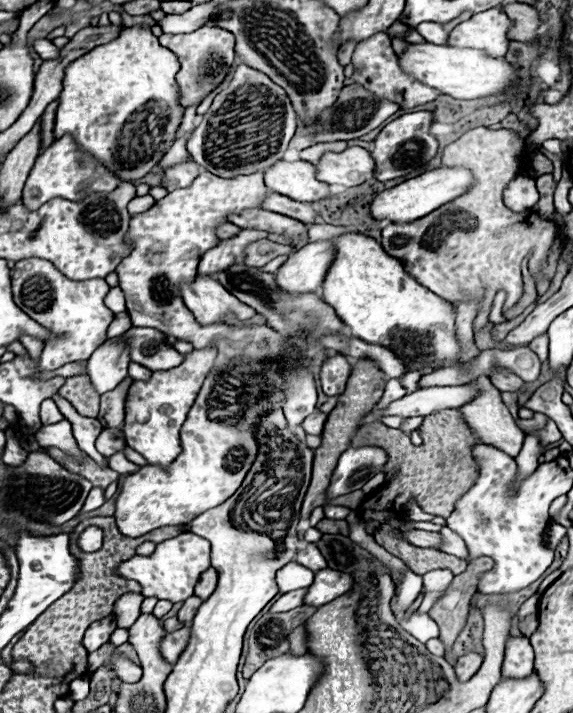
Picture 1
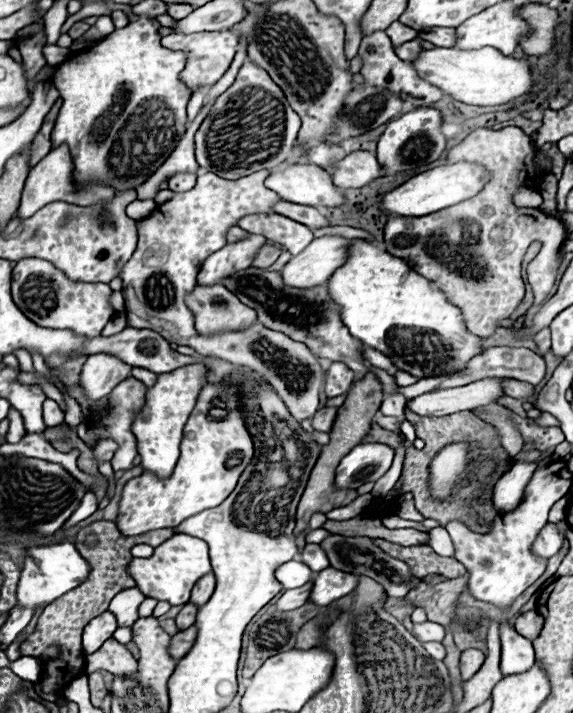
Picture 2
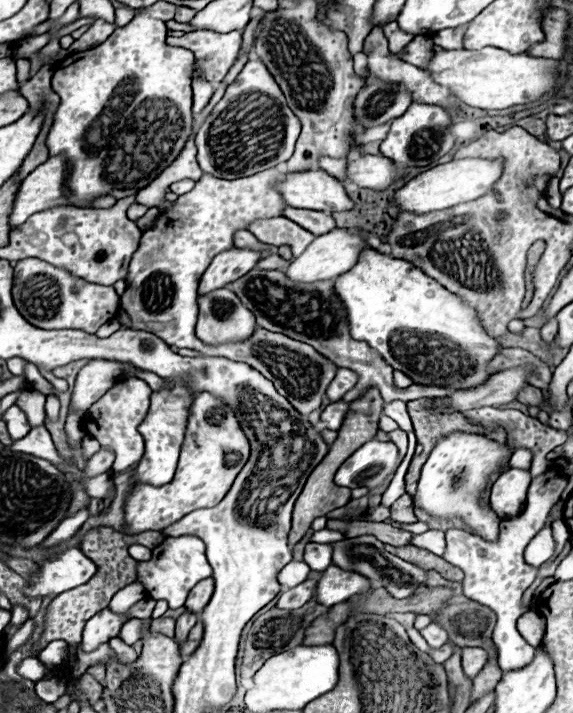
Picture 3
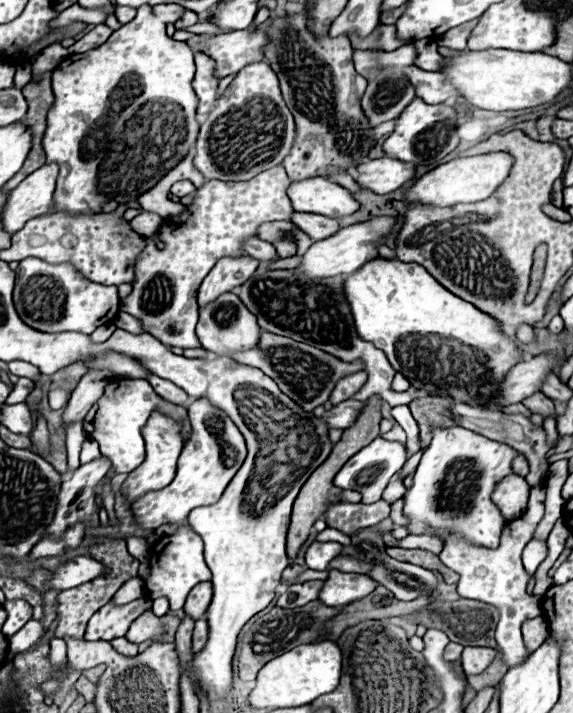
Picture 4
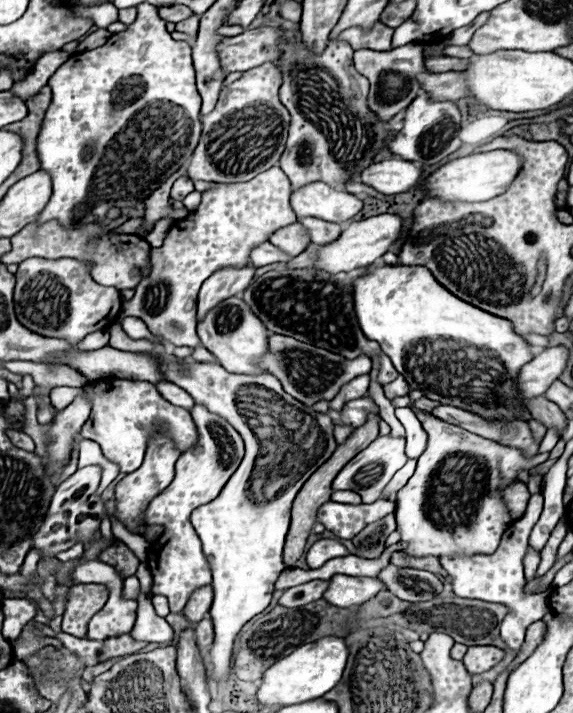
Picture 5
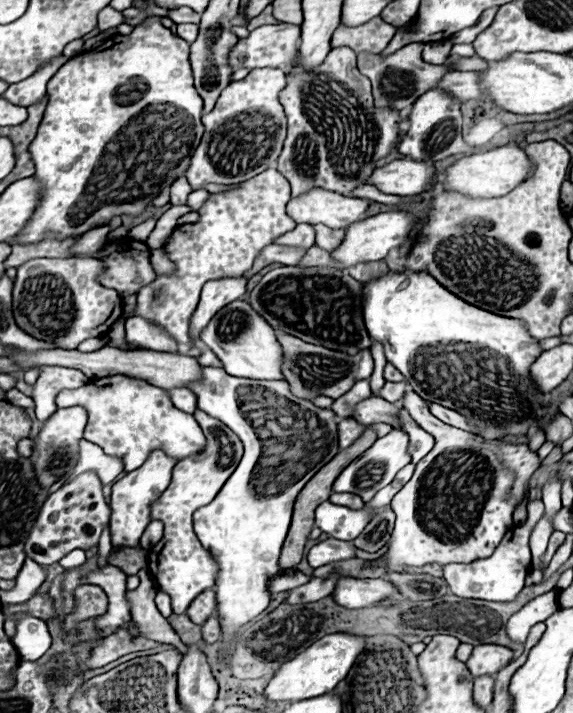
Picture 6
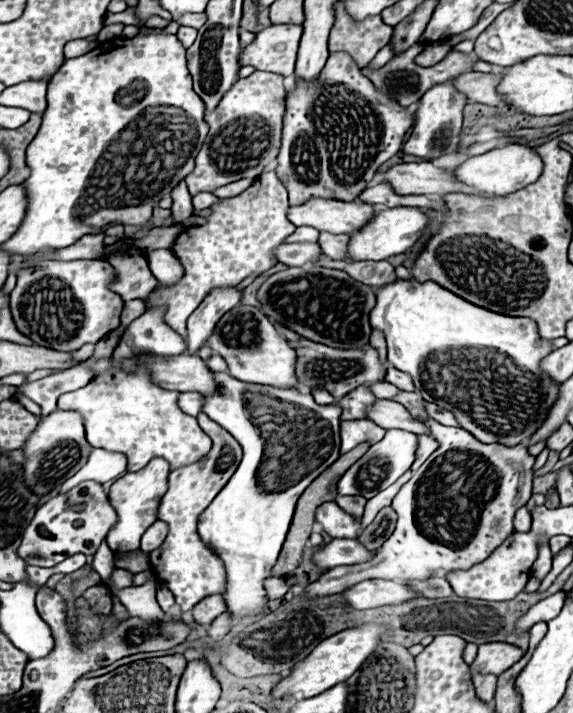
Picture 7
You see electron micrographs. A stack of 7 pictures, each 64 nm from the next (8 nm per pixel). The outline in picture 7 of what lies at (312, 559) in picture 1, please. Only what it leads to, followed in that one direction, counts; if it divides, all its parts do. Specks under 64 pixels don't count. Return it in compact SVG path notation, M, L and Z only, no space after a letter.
M336 538L314 554L314 562L322 568L336 568L336 566L352 566L352 564L364 564L376 556L374 550L368 550L358 540L350 538Z

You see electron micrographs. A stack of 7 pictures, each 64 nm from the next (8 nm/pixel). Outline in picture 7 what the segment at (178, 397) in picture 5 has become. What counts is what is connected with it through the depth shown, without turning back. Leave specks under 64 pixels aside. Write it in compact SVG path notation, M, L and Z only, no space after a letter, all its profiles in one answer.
M186 392L186 394L180 394L178 404L186 414L198 416L198 412L202 412L202 406L204 406L204 396L196 396L192 392Z

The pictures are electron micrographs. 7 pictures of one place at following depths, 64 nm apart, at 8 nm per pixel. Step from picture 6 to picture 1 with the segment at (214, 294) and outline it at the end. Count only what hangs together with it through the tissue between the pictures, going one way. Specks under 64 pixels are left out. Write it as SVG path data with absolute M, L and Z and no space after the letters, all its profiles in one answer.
M244 228L238 236L234 236L234 240L222 240L216 248L212 248L212 252L206 252L202 256L198 274L214 276L218 272L228 270L234 264L244 264L248 244L262 240L262 238L268 238L268 232L256 232L256 230Z

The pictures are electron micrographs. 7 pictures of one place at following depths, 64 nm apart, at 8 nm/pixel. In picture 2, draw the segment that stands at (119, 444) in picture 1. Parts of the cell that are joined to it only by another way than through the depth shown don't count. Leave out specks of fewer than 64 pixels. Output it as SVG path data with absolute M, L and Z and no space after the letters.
M100 440L96 444L96 448L94 448L94 462L96 462L96 466L100 462L110 462L114 452L116 452L116 442L112 442L112 440Z

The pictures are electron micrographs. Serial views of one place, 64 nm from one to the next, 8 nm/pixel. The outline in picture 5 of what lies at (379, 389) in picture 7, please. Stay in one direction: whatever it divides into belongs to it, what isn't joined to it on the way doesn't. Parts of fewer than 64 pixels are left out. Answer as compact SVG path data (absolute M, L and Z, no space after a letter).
M398 376L394 382L390 382L390 384L386 386L386 398L388 398L388 400L406 396L408 392L410 392L410 388L408 388L408 384L406 384L406 380L404 380L402 376Z

